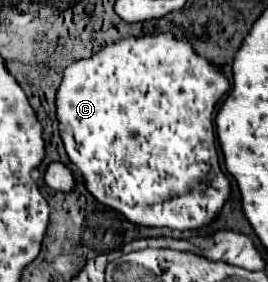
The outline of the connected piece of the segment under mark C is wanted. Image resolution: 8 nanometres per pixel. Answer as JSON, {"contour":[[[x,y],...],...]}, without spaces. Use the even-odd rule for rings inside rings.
{"contour":[[[157,34],[157,36],[143,36],[143,38],[127,38],[119,40],[111,46],[105,46],[101,52],[93,54],[87,60],[73,62],[67,66],[63,82],[57,90],[57,118],[59,118],[59,132],[67,150],[69,160],[75,164],[79,174],[85,178],[87,190],[103,204],[115,208],[121,212],[129,222],[141,224],[141,226],[157,226],[157,228],[199,228],[207,222],[211,222],[225,200],[231,194],[231,184],[225,178],[225,174],[219,168],[217,148],[215,148],[215,130],[213,130],[213,110],[215,104],[221,100],[221,96],[229,90],[229,80],[205,58],[197,56],[191,48],[191,44],[175,40],[173,34]]]}

